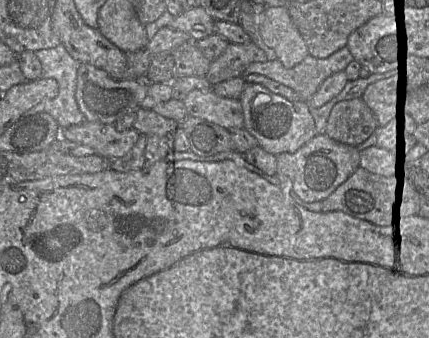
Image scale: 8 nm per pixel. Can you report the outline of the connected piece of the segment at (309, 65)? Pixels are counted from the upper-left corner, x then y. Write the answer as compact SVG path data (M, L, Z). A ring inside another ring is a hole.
M346 46L324 59L309 54L292 68L286 68L277 58L266 62L253 62L246 67L244 73L264 75L292 89L299 100L308 101L327 78L344 71L353 60Z

